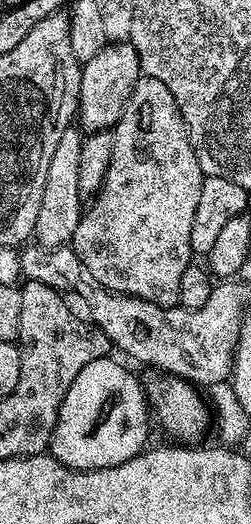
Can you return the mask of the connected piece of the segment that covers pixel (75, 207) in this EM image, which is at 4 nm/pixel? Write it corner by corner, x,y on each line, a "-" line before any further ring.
71,126
60,134
60,142
52,154
52,162
48,162
48,178
44,178
44,198
40,198
40,214
36,218
33,239
42,246
66,246
69,245
72,234
76,234
76,226
80,222
84,211
84,198
80,194
79,167
80,150
84,132
81,127

